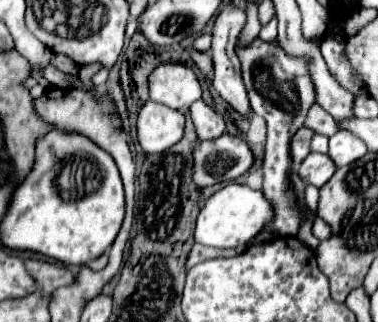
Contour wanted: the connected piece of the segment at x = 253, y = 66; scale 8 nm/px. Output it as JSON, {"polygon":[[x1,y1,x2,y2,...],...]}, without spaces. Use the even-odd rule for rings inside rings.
{"polygon":[[255,39,249,45,237,43,237,57,241,61,243,83,249,93,251,107,257,115,267,121,267,145,265,145,265,161,263,161,263,193,275,207,275,217,265,231,277,231,281,237,297,237,299,227,315,213,297,201,297,195,291,185,291,149,289,141,299,127,303,127,307,111,315,103,313,79,309,77,309,61,305,57,289,57,281,45,275,41]]}

